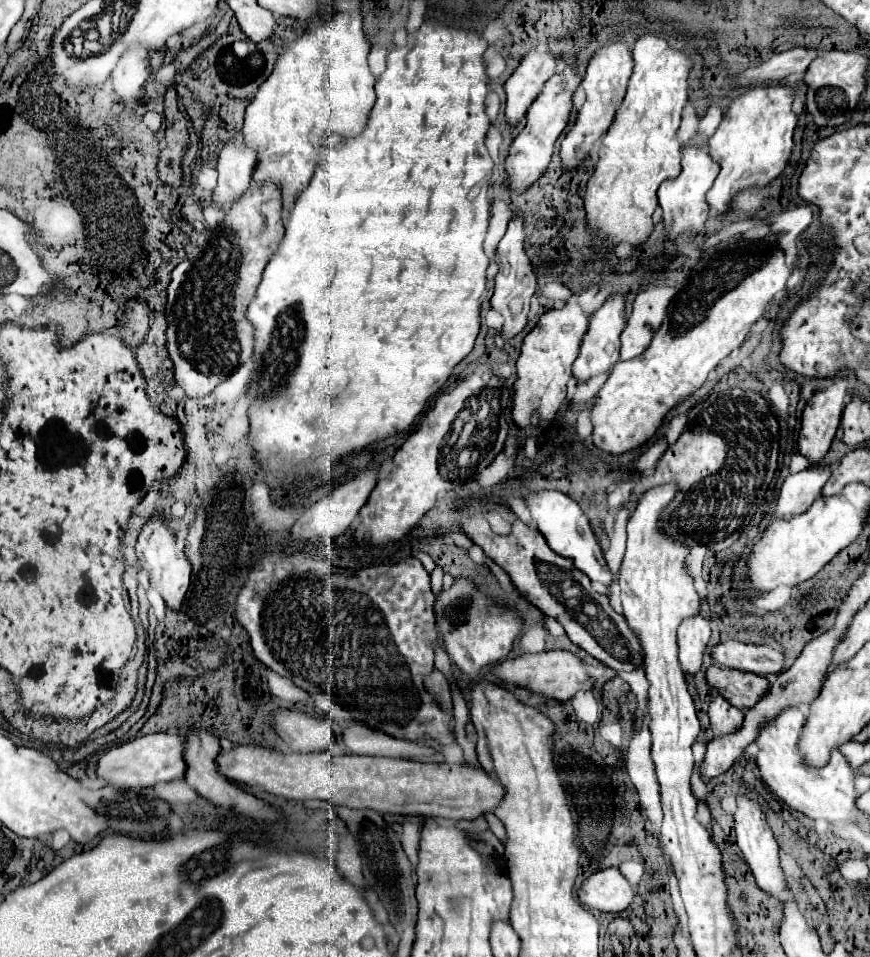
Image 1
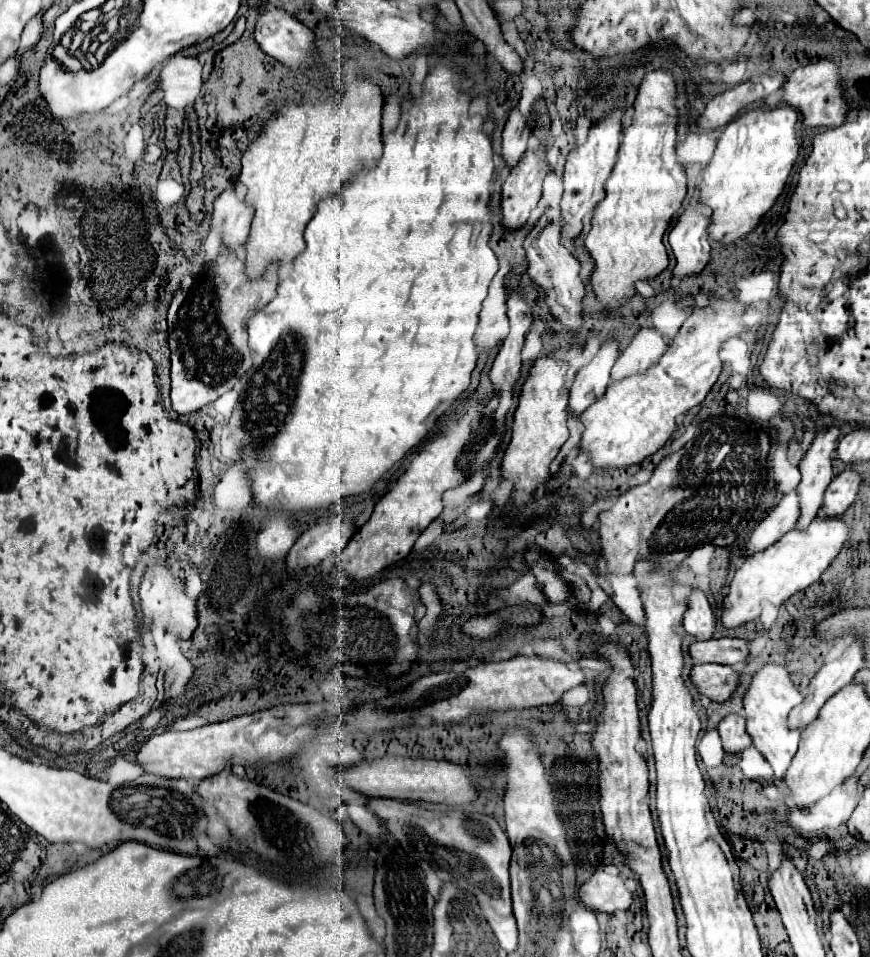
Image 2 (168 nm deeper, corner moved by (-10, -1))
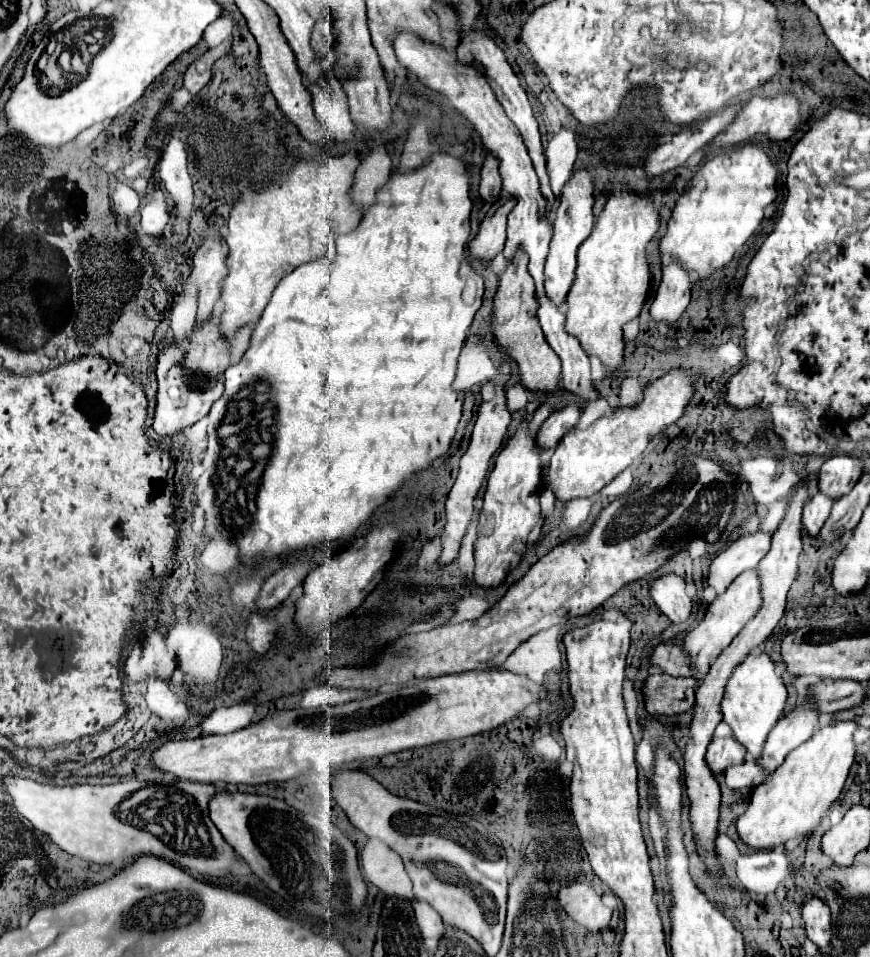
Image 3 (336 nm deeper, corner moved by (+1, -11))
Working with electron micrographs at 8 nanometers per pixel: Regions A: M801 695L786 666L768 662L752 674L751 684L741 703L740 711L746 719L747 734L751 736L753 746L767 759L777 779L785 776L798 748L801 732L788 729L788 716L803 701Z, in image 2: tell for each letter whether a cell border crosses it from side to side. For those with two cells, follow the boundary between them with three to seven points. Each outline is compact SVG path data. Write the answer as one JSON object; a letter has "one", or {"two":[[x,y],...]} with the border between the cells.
{"A":"one"}

